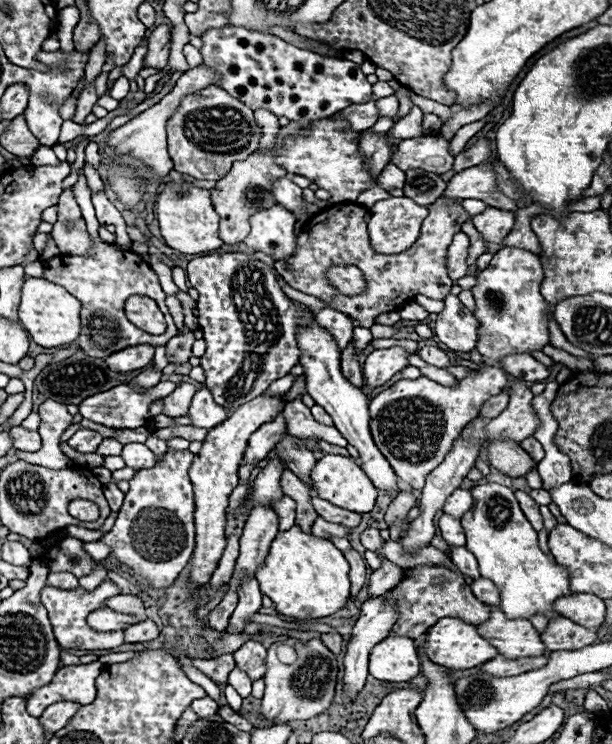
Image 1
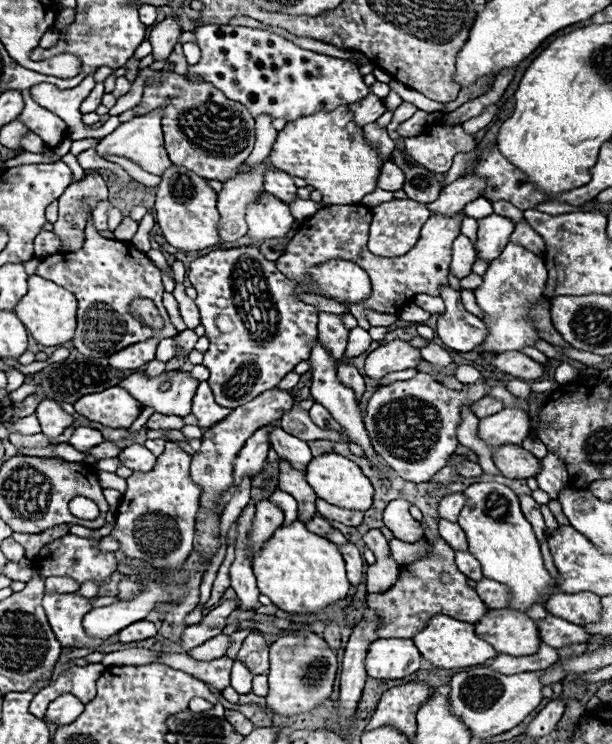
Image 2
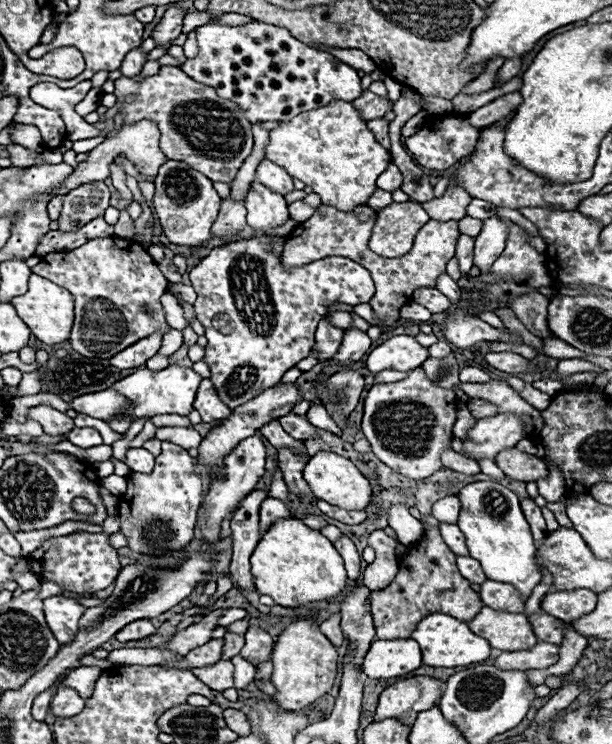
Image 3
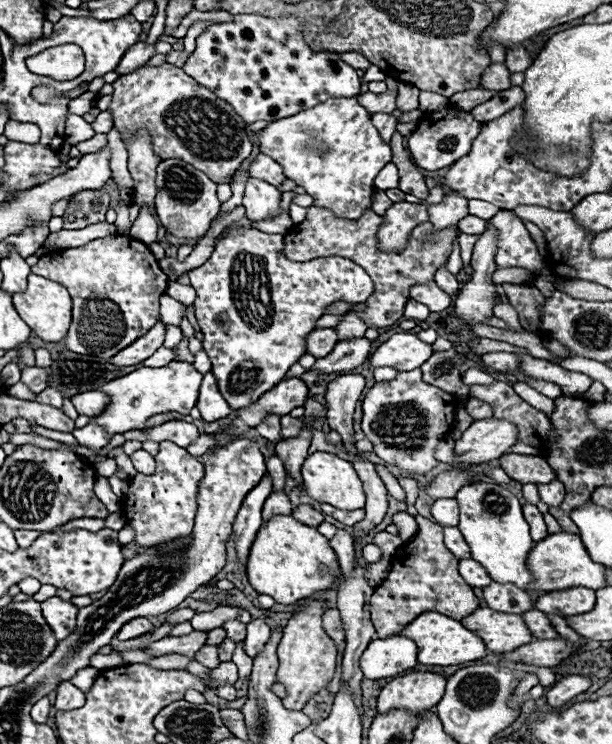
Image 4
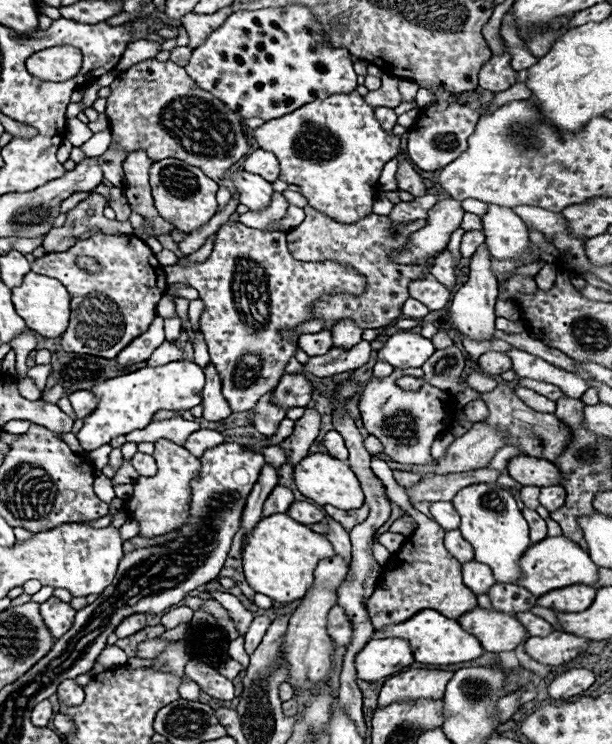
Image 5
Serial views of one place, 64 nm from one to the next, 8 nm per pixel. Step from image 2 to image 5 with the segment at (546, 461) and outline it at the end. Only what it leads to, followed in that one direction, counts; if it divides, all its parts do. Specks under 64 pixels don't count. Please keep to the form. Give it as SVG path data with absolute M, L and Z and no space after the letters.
M546 486L540 490L540 504L548 512L556 512L566 502L566 490L562 486Z

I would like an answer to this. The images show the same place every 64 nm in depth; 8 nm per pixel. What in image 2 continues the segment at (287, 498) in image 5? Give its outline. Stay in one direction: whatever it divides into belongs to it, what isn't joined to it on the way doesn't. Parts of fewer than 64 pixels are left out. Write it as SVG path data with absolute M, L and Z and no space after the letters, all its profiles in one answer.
M262 500L256 506L256 516L252 522L252 532L250 532L250 540L252 540L252 556L262 548L262 544L268 540L268 536L272 536L272 532L284 522L284 512L270 500Z

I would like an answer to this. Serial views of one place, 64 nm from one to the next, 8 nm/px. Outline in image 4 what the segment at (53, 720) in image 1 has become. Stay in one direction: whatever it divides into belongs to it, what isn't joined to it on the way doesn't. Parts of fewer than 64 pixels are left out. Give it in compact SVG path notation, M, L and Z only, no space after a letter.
M62 682L56 690L56 708L58 710L74 710L74 708L82 708L84 704L84 692L80 688L76 688L70 682Z

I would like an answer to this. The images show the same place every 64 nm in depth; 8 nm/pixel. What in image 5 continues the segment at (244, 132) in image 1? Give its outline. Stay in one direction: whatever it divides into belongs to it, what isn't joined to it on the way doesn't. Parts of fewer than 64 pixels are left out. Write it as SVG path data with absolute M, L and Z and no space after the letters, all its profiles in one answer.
M148 58L120 72L110 84L106 116L110 122L112 140L124 154L146 150L158 162L178 158L200 168L212 180L220 182L232 164L248 154L248 144L242 132L242 118L234 116L218 98L210 96L190 80L186 70L172 60L158 62Z

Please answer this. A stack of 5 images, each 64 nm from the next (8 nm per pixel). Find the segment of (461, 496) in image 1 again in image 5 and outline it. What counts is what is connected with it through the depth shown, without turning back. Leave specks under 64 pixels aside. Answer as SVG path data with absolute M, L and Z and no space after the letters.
M434 502L430 506L430 514L432 514L434 522L438 522L446 532L456 530L460 526L460 516L450 502Z

